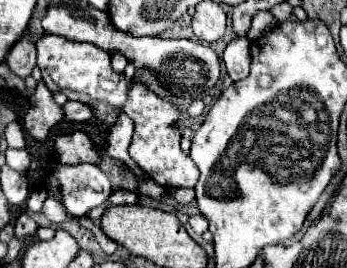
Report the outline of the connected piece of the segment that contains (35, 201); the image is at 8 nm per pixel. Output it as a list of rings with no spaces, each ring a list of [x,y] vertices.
[[[33,189],[29,199],[27,199],[27,207],[31,211],[41,211],[41,205],[43,205],[45,199],[47,199],[47,191],[45,189]]]

